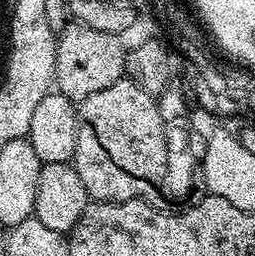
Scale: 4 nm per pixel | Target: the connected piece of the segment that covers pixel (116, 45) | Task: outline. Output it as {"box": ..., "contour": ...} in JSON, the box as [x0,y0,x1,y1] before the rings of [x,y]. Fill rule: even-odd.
{"box":[54,20,127,104],"contour":[[[70,20],[56,34],[56,72],[54,86],[57,93],[68,96],[77,104],[92,96],[92,92],[101,92],[103,88],[112,88],[126,73],[127,47],[122,46],[123,39],[116,34],[96,32],[84,24]]]}

